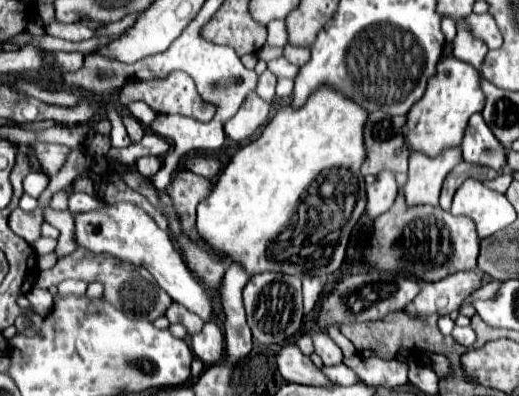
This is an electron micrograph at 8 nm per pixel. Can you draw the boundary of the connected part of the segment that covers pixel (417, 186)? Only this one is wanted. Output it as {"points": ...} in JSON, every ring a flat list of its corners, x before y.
{"points":[[448,147,438,157,430,159,420,151,412,151,408,183,404,197,408,205,438,205,442,183,446,175,462,161,460,147]]}

